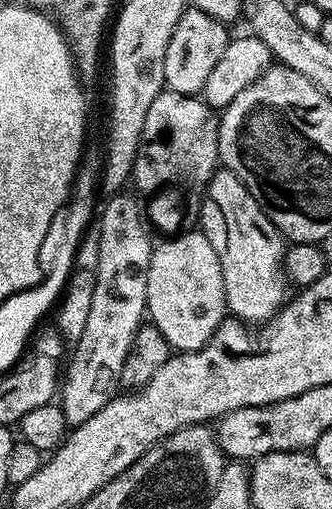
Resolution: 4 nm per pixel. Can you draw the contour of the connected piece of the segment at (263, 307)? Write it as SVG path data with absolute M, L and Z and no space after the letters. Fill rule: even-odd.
M216 169L204 190L197 222L203 225L202 234L213 244L217 260L221 260L227 309L240 322L265 323L289 298L289 283L283 273L285 239L232 170Z

